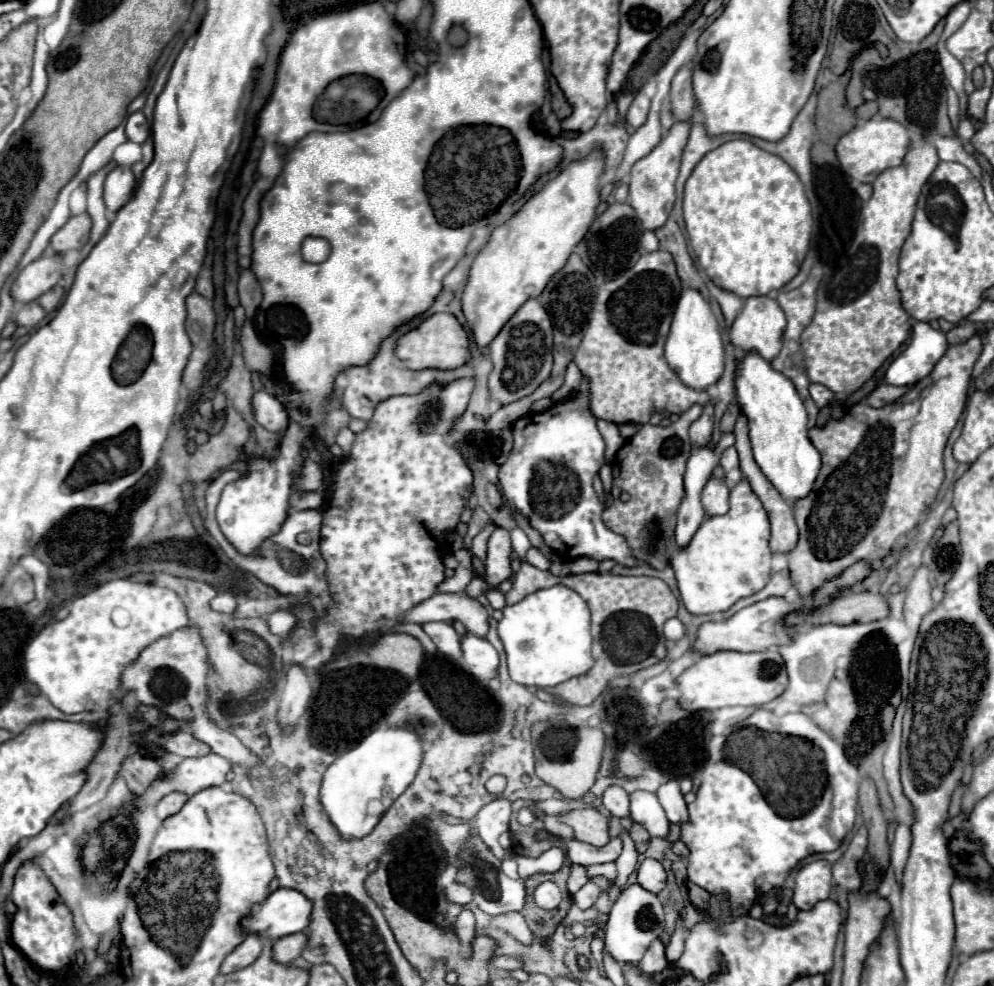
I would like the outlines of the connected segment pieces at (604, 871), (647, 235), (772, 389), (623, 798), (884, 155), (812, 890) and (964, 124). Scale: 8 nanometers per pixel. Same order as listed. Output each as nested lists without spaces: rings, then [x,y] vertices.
[[[607,862],[607,864],[595,864],[595,866],[589,866],[589,872],[596,872],[596,876],[603,875],[613,882],[617,877],[617,868],[613,862]]]
[[[643,232],[643,236],[641,236],[641,248],[643,248],[643,252],[655,252],[659,248],[657,236],[653,232]]]
[[[747,352],[747,354],[743,354],[743,358],[737,360],[737,366],[735,366],[735,402],[741,410],[741,414],[749,422],[749,438],[751,438],[751,446],[753,446],[753,456],[755,456],[755,462],[759,464],[761,472],[769,478],[769,482],[781,492],[781,496],[789,504],[793,504],[795,498],[807,496],[819,474],[821,458],[807,436],[807,412],[805,412],[805,406],[793,386],[793,382],[785,374],[775,370],[771,366],[771,362],[761,358],[757,352]]]
[[[609,786],[603,792],[603,804],[617,818],[629,816],[629,794],[621,786]]]
[[[873,116],[861,124],[857,124],[851,132],[843,134],[837,142],[835,152],[837,152],[837,160],[839,160],[841,168],[851,178],[855,178],[863,184],[871,184],[875,180],[875,174],[879,174],[879,170],[899,166],[899,162],[903,160],[903,154],[907,152],[907,142],[909,142],[909,134],[907,134],[905,126],[901,126],[899,122],[895,122],[891,118]]]
[[[815,860],[795,874],[793,904],[797,910],[811,910],[817,902],[831,898],[833,876],[827,860]]]
[[[961,118],[961,120],[959,120],[959,126],[957,126],[957,136],[959,136],[963,142],[967,142],[967,140],[973,138],[973,134],[975,134],[975,128],[973,128],[973,124],[969,122],[969,118]]]

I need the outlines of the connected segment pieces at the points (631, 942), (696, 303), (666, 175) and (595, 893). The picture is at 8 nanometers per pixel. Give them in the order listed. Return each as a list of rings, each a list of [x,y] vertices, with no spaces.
[[[639,884],[629,886],[621,892],[617,902],[613,904],[607,924],[605,924],[605,950],[607,954],[619,962],[621,966],[639,966],[643,960],[647,948],[661,938],[665,930],[665,918],[663,918],[663,906],[655,894],[647,894]]]
[[[683,288],[681,298],[677,302],[671,330],[665,342],[665,360],[681,378],[683,384],[705,390],[719,380],[723,374],[723,342],[721,342],[721,326],[709,306],[709,302],[693,288]]]
[[[677,120],[661,138],[661,142],[645,158],[637,160],[635,166],[631,168],[629,204],[639,216],[645,230],[657,230],[669,218],[669,212],[675,202],[675,180],[679,174],[679,164],[681,164],[685,144],[689,140],[689,130],[691,130],[691,120],[685,120],[685,122]]]
[[[589,880],[589,882],[573,896],[573,900],[575,900],[575,904],[577,904],[581,910],[587,910],[587,908],[591,908],[591,906],[597,902],[599,894],[601,894],[599,886],[597,886],[593,880]]]

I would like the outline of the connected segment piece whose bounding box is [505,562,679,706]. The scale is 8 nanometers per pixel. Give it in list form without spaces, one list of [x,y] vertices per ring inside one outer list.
[[[521,562],[521,568],[513,578],[513,590],[505,594],[507,604],[515,604],[527,594],[555,584],[563,584],[575,590],[591,608],[591,634],[593,634],[593,658],[595,658],[595,666],[587,674],[571,678],[557,686],[557,696],[563,702],[573,706],[587,706],[607,688],[609,680],[649,668],[665,658],[667,648],[663,638],[663,624],[665,620],[677,614],[679,604],[663,580],[651,576],[613,576],[599,572],[577,574],[577,576],[569,574],[557,578],[551,572],[543,572],[531,566],[529,562]]]

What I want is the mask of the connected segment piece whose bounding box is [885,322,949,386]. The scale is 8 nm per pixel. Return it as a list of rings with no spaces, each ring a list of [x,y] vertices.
[[[915,322],[913,336],[907,348],[889,364],[885,382],[891,386],[911,386],[925,378],[937,360],[947,350],[947,340],[941,330],[933,330],[925,322]]]

